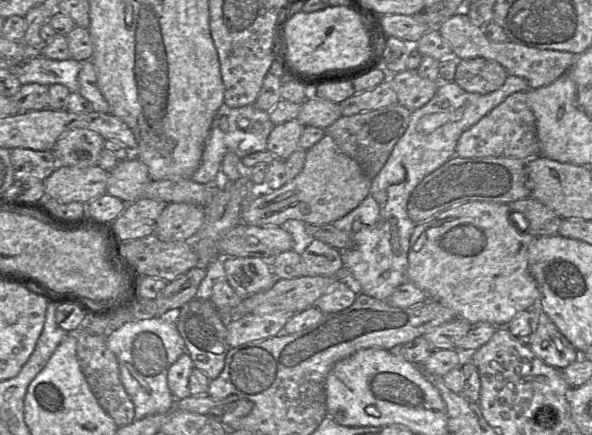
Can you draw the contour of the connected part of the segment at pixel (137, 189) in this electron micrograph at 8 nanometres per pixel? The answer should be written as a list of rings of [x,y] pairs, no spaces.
[[[136,157],[119,161],[108,171],[106,193],[130,204],[142,197],[144,185],[150,180],[148,167]]]

